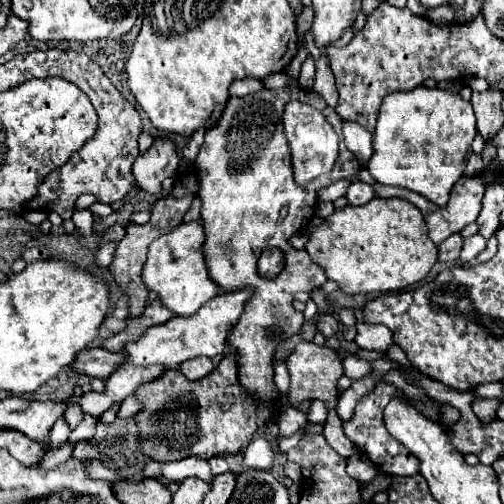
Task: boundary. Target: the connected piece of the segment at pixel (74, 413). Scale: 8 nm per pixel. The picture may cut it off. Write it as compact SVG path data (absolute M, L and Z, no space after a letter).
M69 403L67 411L65 411L65 419L67 419L69 427L75 429L75 427L83 421L83 411L81 411L81 407L77 407L77 403Z

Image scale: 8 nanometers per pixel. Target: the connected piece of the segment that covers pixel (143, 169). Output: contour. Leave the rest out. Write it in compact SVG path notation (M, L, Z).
M157 137L155 143L141 153L133 163L133 175L141 189L147 193L161 193L161 181L173 177L179 167L179 155L171 139Z

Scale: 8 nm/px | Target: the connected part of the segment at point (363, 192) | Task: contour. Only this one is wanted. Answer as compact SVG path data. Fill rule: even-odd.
M357 181L357 183L349 185L345 197L347 197L349 205L365 205L365 203L369 203L373 197L377 197L377 195L375 195L375 191L373 191L371 185L367 185L367 183L363 183L363 181Z

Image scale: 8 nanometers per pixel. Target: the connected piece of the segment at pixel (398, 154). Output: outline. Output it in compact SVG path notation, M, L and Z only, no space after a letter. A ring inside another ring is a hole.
M423 85L413 91L391 93L379 109L373 157L367 169L377 183L415 191L443 207L449 201L451 187L463 175L475 135L473 107L459 93Z

